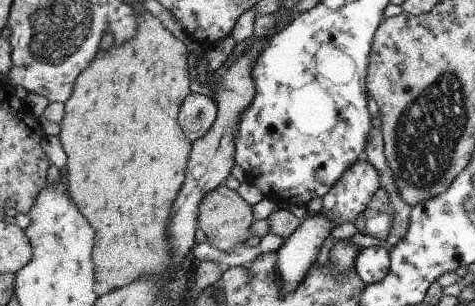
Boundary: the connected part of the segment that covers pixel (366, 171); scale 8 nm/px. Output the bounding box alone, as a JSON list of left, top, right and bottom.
[322,159,381,226]

